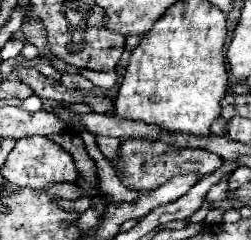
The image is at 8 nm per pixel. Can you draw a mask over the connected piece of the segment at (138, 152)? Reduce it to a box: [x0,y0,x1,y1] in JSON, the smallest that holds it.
[109,139,223,191]

